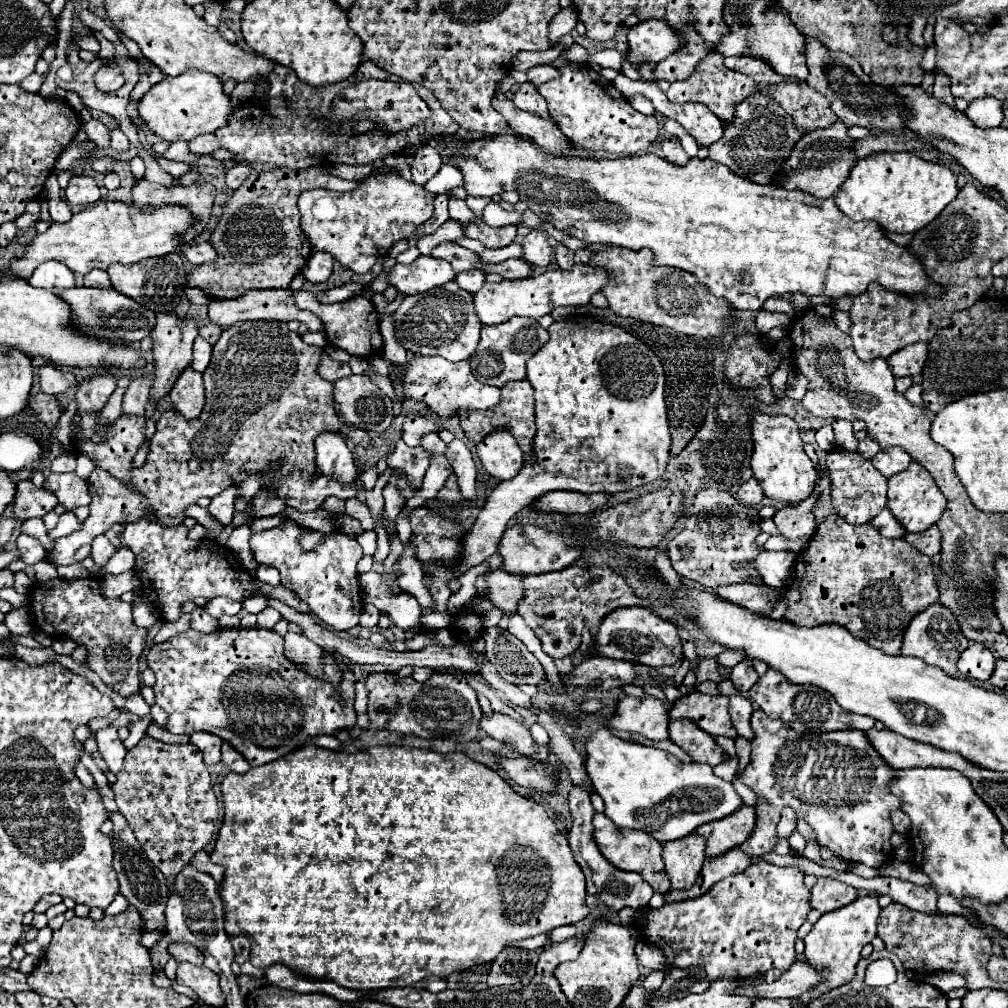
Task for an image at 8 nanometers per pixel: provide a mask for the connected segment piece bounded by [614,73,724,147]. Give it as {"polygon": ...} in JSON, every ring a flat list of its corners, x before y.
{"polygon":[[622,73,614,79,614,85,628,99,632,95,644,95,646,99,650,99,658,113,676,119,698,141,698,145,708,147,716,143,724,133,724,123,702,103,672,103,656,83,642,79,634,81]]}

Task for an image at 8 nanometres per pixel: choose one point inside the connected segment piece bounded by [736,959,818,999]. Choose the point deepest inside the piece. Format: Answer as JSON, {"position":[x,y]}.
{"position":[800,977]}

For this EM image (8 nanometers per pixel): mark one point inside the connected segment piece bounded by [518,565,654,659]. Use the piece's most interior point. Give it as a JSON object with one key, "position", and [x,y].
{"position":[555,604]}

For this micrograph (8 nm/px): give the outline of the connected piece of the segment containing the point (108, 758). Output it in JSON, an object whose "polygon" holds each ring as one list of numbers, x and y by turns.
{"polygon":[[110,725,106,729,96,731,96,741,98,741,98,751,102,755,102,759,106,761,108,769,112,773,120,771,120,765,124,765,124,757,126,757,126,747,124,743,118,739,116,727]]}

